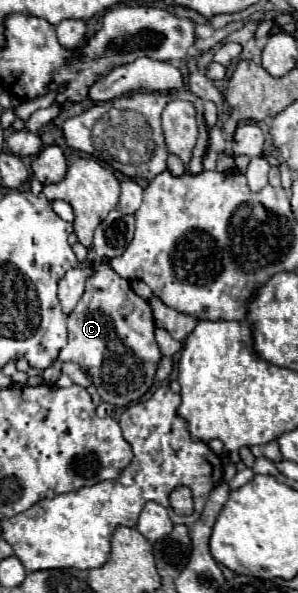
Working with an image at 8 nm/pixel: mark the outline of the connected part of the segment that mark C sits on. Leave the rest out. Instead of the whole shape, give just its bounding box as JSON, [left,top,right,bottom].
[60,261,160,407]

